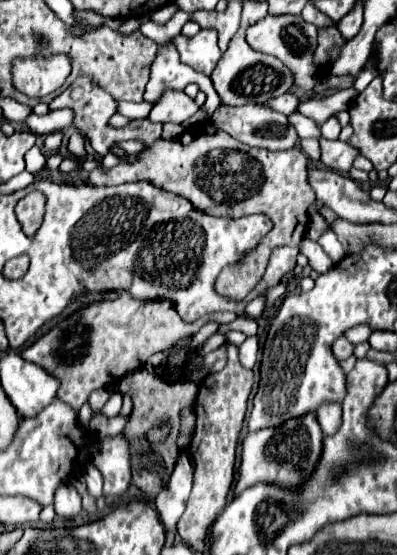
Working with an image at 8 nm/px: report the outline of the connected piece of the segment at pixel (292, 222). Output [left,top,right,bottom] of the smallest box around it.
[88,121,316,301]

